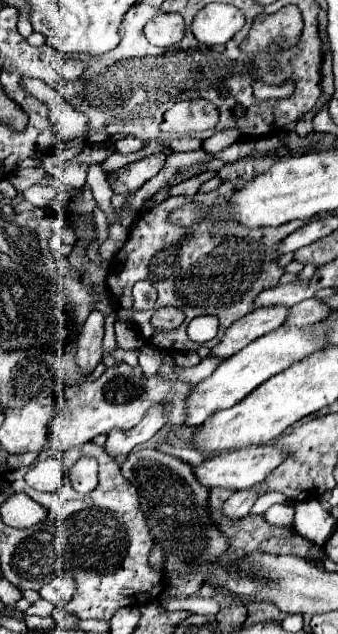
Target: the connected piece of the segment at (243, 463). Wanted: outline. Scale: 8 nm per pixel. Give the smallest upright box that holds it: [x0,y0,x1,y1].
[196,445,288,491]

